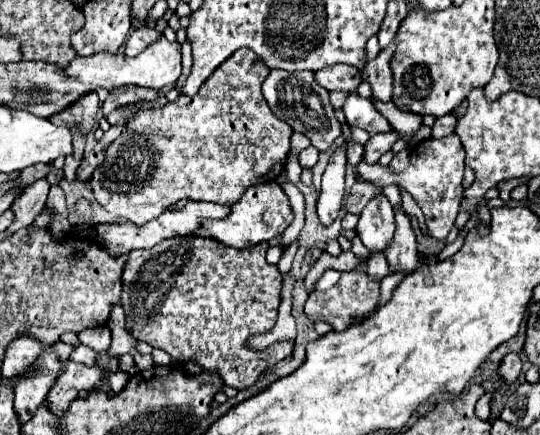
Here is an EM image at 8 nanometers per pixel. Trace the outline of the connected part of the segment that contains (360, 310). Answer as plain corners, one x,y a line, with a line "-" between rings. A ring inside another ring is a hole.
364,261
354,271
342,273
340,281
332,289
310,293
310,297
306,301
306,307
304,307
306,317
310,321
324,321
324,323
332,325
332,331
344,331
356,319
360,319
366,313
370,313
378,305
378,301
380,301
380,281
378,279
372,279
366,273
366,269
368,269
368,263

